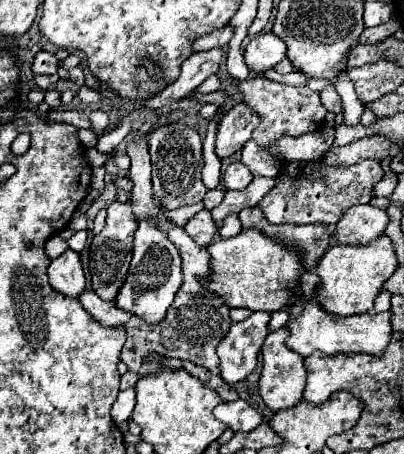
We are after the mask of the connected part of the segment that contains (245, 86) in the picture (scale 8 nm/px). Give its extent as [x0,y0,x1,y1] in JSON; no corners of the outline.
[238,77,328,147]

